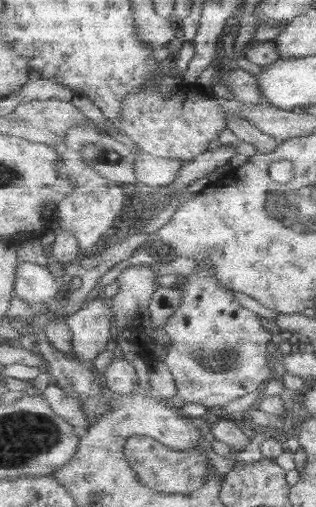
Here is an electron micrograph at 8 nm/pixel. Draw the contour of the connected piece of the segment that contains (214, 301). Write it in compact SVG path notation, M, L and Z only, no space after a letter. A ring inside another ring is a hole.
M200 261L198 262L199 273L192 274L190 276L190 280L188 280L188 284L182 287L183 296L183 307L180 307L172 316L171 320L168 321L168 324L165 326L165 329L169 331L170 336L174 341L174 348L169 348L169 352L167 357L165 358L165 363L169 366L169 369L175 374L177 385L179 388L179 396L186 403L196 403L202 404L208 408L208 410L214 415L220 415L226 406L230 406L234 400L238 400L238 398L242 398L242 396L246 396L246 394L250 394L250 392L256 392L256 390L265 390L268 384L268 380L272 379L272 370L270 370L270 365L272 362L268 362L268 344L270 342L274 342L272 338L274 338L273 327L269 327L265 322L264 318L260 317L256 312L252 311L251 307L244 307L243 302L240 299L234 296L234 292L231 289L228 289L222 282L221 279L218 278L216 274L214 274L214 270L212 270L212 265L208 261Z

